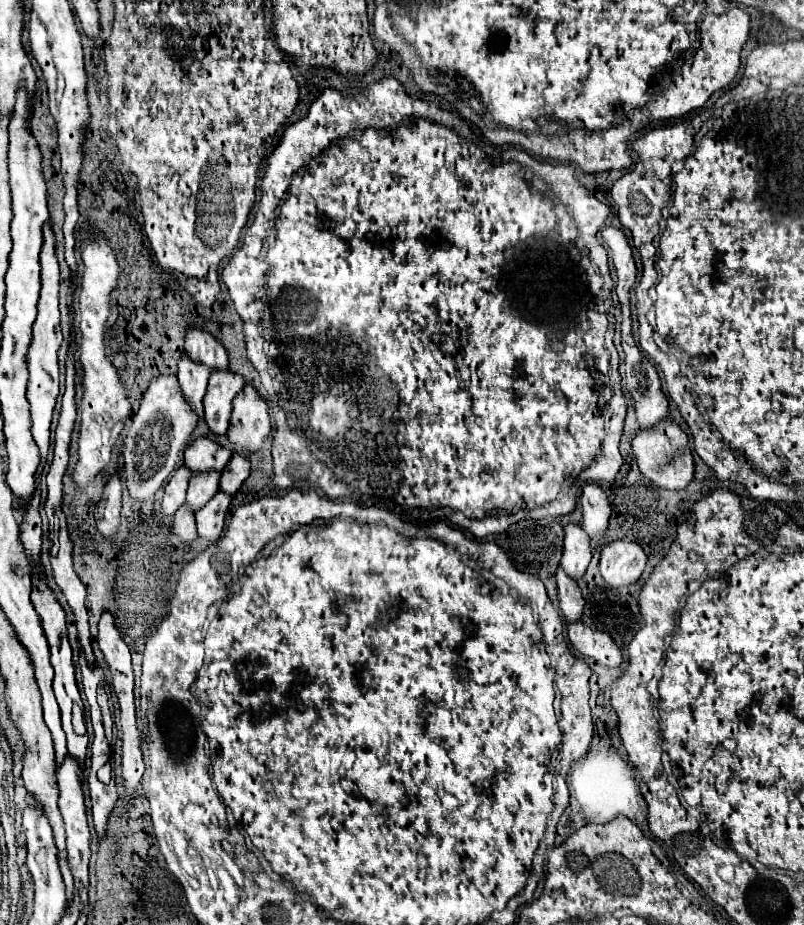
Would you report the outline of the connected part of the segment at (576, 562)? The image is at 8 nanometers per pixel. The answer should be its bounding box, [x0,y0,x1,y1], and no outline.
[561,525,591,579]

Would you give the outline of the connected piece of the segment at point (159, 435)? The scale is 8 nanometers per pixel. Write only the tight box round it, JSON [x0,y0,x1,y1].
[125,375,199,499]

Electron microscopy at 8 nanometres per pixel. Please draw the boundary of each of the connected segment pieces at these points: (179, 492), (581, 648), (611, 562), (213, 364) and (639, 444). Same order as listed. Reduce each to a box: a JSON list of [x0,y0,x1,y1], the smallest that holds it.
[[161,469,191,517],[567,623,623,667],[599,541,645,589],[185,329,229,371],[631,417,695,491]]

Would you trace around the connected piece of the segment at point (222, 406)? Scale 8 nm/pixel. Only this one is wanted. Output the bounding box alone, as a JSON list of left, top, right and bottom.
[203,373,243,437]

